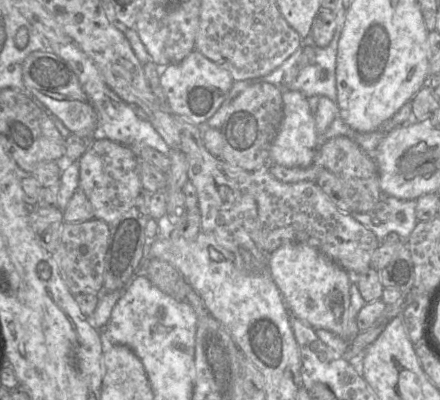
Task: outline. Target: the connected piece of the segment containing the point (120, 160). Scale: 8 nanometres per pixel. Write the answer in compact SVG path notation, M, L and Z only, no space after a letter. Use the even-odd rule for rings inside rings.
M94 139L80 157L79 166L79 188L90 201L94 218L108 225L125 213L141 193L145 193L138 176L137 157L128 147L110 139Z

